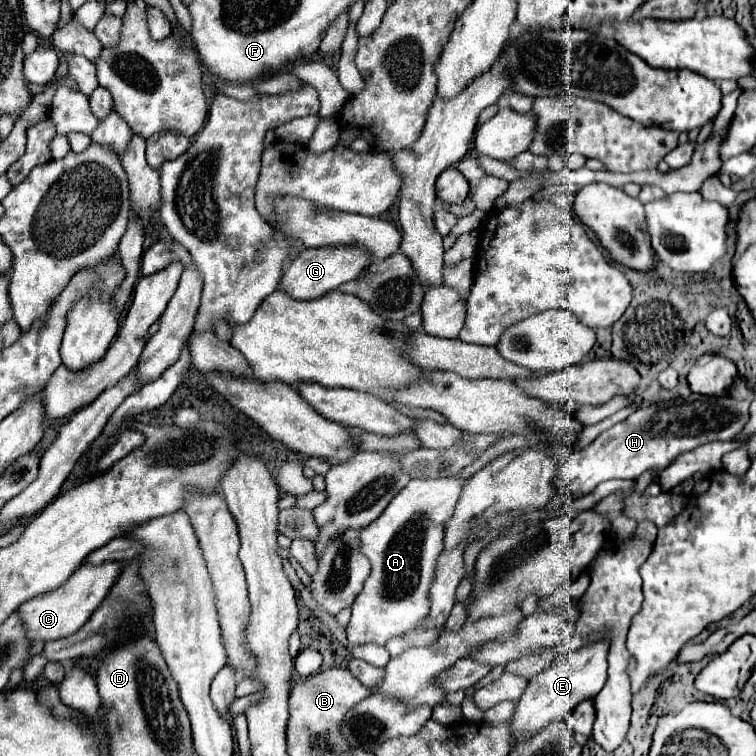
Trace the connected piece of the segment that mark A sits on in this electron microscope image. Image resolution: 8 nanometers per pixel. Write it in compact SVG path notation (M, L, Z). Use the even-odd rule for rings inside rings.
M437 478L437 480L411 480L383 510L383 514L365 526L359 534L359 550L371 560L371 574L357 600L353 602L347 640L351 644L379 644L385 646L393 636L417 628L429 616L429 588L435 580L437 556L443 552L443 524L455 510L455 502L463 488L463 480Z

